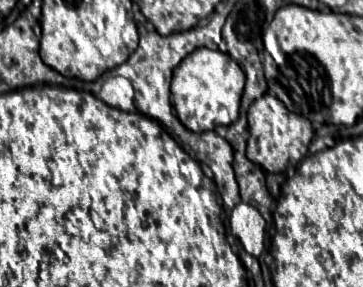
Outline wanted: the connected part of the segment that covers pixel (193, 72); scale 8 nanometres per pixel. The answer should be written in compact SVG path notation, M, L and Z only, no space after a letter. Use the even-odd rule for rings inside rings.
M196 49L174 71L172 77L172 103L180 123L194 133L212 131L218 125L230 125L238 119L240 97L244 93L246 75L236 61L222 51Z

